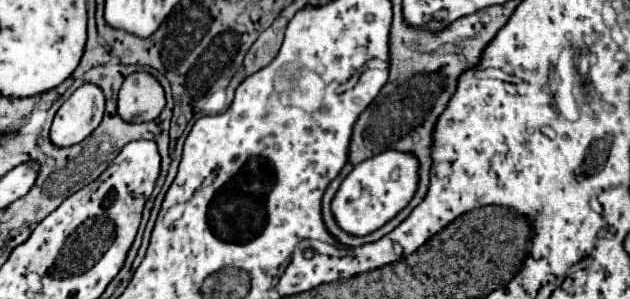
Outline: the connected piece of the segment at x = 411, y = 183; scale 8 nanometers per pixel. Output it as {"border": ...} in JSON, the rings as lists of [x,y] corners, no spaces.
{"border":[[[383,152],[381,156],[373,156],[357,164],[357,168],[345,176],[331,200],[331,212],[337,226],[351,236],[365,236],[381,228],[399,210],[403,210],[415,194],[419,184],[417,168],[419,162],[411,154],[403,152]]]}

